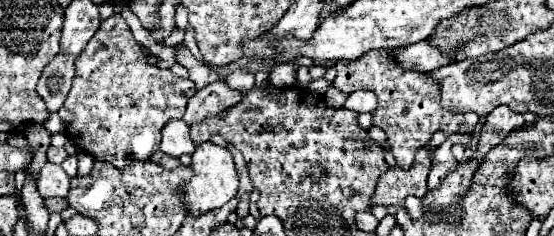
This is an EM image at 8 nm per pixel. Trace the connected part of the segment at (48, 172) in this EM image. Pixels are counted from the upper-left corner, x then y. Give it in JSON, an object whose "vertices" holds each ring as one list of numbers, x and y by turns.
{"vertices":[[46,162,44,168,38,174,38,192,42,194,42,198,66,198,68,188,70,188,70,176,62,170,62,166]]}

